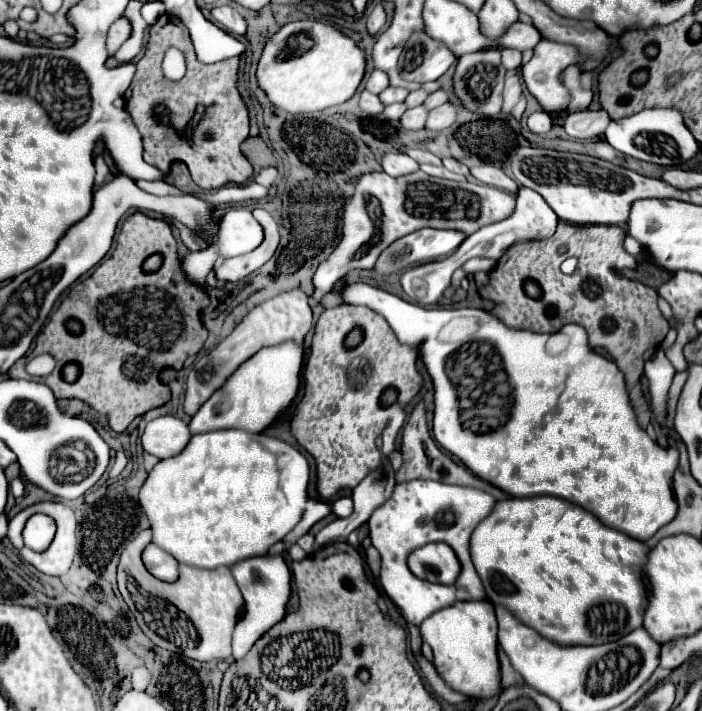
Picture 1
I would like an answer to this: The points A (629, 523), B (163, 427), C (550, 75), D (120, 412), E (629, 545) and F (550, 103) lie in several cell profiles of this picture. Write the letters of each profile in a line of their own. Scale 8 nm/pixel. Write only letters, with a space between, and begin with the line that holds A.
A
B
C F
D
E

